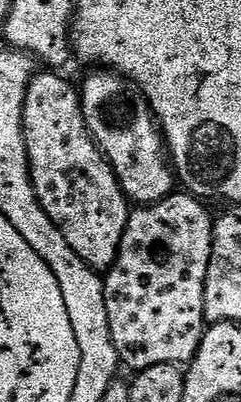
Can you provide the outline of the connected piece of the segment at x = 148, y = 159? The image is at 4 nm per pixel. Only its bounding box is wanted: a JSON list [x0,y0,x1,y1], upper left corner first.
[80,70,176,206]

